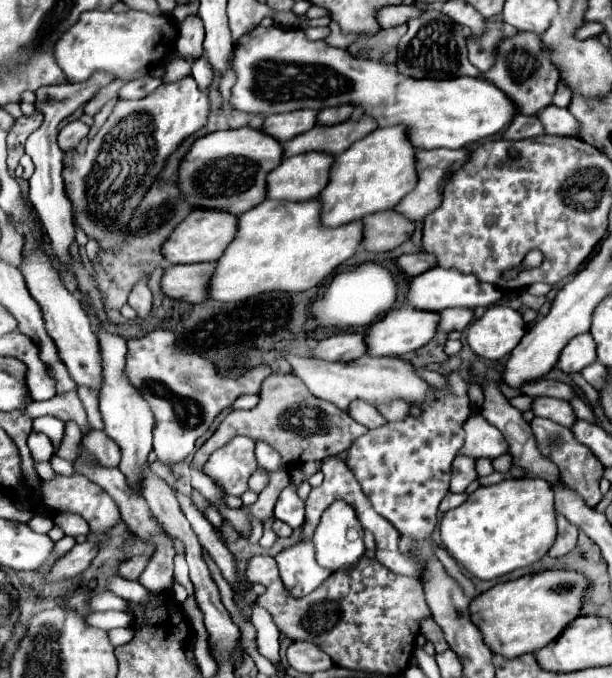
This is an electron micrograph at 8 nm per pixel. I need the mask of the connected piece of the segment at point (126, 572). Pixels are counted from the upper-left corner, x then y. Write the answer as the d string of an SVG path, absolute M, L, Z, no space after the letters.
M136 556L136 558L128 560L128 562L124 562L118 568L118 574L122 578L128 578L128 580L138 580L138 576L146 568L146 564L148 564L148 556Z

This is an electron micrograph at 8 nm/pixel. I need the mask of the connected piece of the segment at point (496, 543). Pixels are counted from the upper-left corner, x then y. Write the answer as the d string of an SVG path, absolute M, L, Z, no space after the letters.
M502 480L494 486L480 486L468 500L442 516L442 546L480 580L494 580L516 568L538 562L554 544L556 510L554 492L546 480Z

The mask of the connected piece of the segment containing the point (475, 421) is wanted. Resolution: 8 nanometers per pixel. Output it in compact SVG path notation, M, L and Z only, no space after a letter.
M472 414L464 424L466 442L460 454L472 458L498 458L508 452L508 444L502 438L502 432L494 428L482 414Z

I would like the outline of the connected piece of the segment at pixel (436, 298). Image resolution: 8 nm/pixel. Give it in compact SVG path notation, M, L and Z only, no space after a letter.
M430 268L424 274L412 278L410 282L410 290L408 290L408 304L412 308L420 308L420 310L430 310L430 312L440 312L444 308L456 308L456 306L464 306L464 308L478 308L478 306L492 306L496 302L500 302L502 298L506 298L506 292L502 292L500 288L494 288L492 284L486 282L478 282L476 276L470 274L462 274L458 270L450 270L450 268Z

